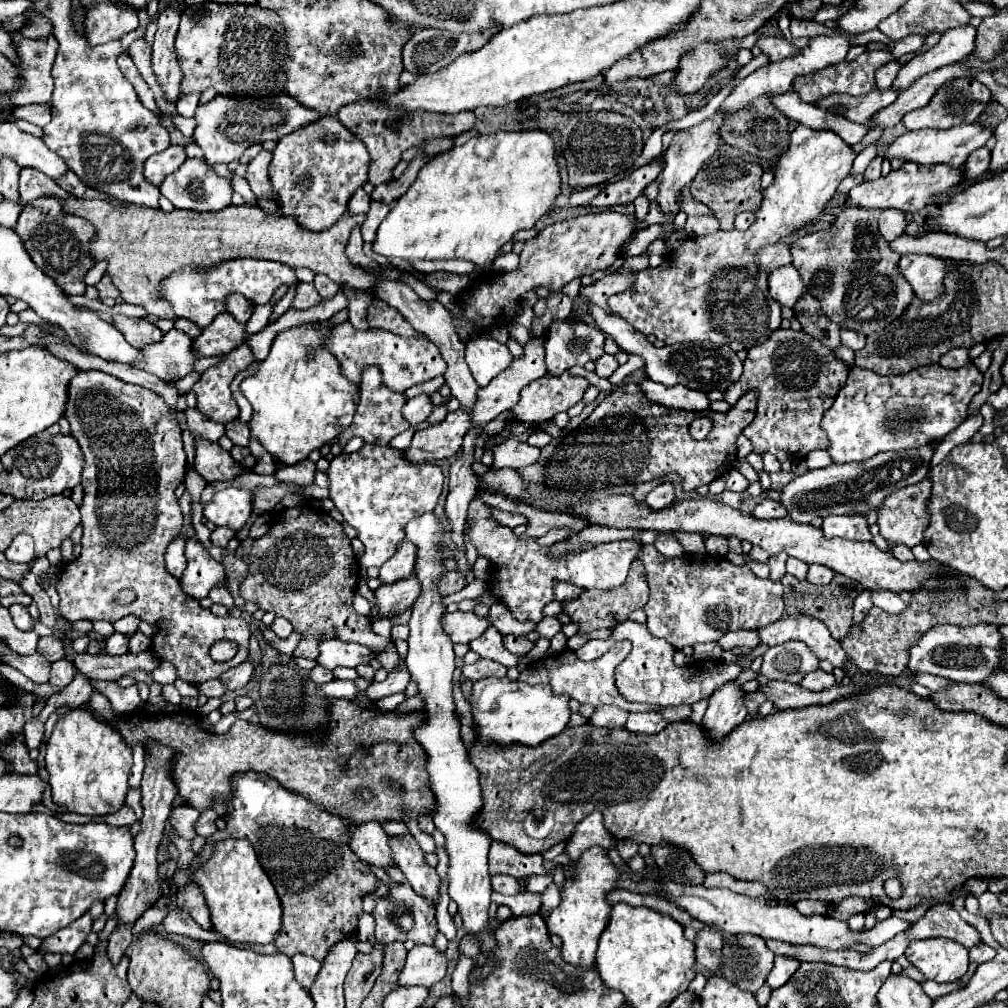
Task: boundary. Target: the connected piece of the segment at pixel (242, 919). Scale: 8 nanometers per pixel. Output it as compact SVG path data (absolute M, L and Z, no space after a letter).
M230 838L218 842L212 858L200 870L196 870L194 882L206 896L216 932L238 944L274 944L276 934L280 932L282 906L248 840Z

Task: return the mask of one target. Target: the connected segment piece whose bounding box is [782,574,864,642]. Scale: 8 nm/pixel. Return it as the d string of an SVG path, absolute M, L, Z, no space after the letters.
M786 574L782 578L782 586L784 586L784 602L786 602L786 616L792 614L808 614L820 622L824 622L832 634L834 640L842 642L852 626L852 604L854 598L864 590L858 582L844 578L842 574L834 574L832 582L828 586L820 586L820 588L812 588L808 592L804 592L804 580L792 578L790 574Z

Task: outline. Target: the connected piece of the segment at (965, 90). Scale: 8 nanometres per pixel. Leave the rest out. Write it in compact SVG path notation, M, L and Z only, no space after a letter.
M954 78L952 82L946 82L944 86L940 86L940 90L936 92L936 96L932 96L932 102L928 102L928 106L908 112L902 118L902 122L906 130L926 130L926 128L948 130L958 124L976 122L976 118L984 112L988 102L990 102L990 90L984 84L980 84L974 78Z

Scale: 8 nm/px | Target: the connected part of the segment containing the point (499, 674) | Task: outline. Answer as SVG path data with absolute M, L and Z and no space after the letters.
M478 660L474 664L466 664L462 668L464 676L472 682L476 680L482 680L482 678L488 678L488 676L494 676L494 678L504 678L506 676L506 666L500 666L500 664L494 664L492 660Z

